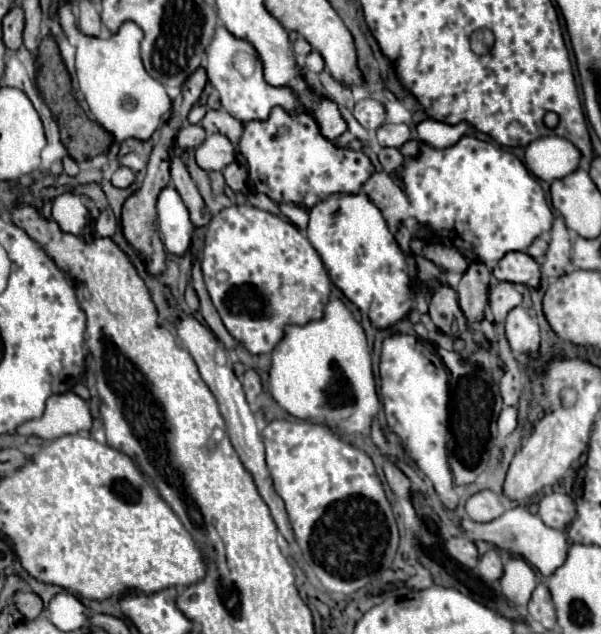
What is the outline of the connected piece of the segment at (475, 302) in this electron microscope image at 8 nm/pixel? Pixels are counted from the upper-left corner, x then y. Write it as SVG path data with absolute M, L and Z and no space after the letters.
M474 262L456 288L460 308L470 326L472 322L486 318L486 290L490 290L490 270L484 264Z

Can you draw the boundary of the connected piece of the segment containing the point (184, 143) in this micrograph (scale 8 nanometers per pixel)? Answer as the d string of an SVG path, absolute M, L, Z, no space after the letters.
M190 124L188 128L182 128L176 134L176 146L186 150L186 148L198 148L206 138L206 130L202 130L200 124Z

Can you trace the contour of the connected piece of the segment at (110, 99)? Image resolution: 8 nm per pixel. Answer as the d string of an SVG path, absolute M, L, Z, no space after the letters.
M62 2L56 16L68 42L76 48L76 76L94 120L114 136L116 144L126 138L148 140L154 128L160 124L162 116L170 110L172 102L166 94L166 88L158 80L154 80L142 66L142 30L134 22L124 22L106 40L102 36L88 36L80 30L70 2Z

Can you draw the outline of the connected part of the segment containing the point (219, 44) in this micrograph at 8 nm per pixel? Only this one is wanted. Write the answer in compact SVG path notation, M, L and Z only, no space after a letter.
M224 26L216 28L214 40L208 48L208 58L206 58L206 74L208 74L208 82L218 90L220 94L220 102L222 106L240 122L250 122L250 120L266 120L270 110L274 106L284 106L290 114L296 112L296 94L294 90L290 90L290 86L270 86L264 80L264 68L261 62L255 62L255 70L251 76L244 78L242 74L232 66L232 56L236 52L246 52L246 54L256 54L254 46L250 46L250 42L236 38L234 34L230 34Z

